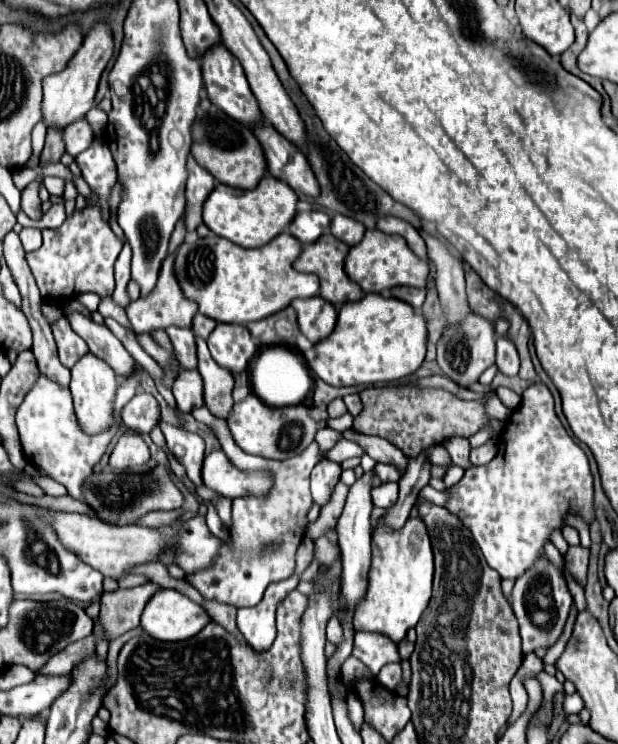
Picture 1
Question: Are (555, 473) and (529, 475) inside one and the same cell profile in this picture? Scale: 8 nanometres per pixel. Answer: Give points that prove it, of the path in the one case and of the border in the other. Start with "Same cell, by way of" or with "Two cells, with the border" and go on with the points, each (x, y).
Same cell, by way of (543, 471)

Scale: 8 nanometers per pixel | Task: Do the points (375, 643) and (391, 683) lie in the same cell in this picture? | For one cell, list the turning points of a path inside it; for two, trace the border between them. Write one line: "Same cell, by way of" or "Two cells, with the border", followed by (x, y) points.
Two cells, with the border (376, 677), (379, 675), (379, 672), (381, 671), (381, 668), (383, 668), (383, 666), (386, 666), (387, 664), (401, 663)

